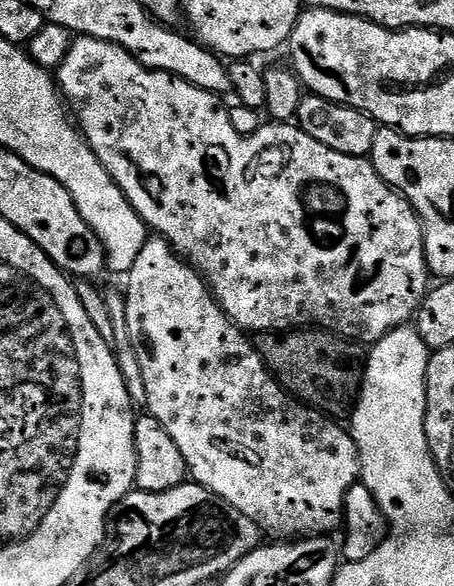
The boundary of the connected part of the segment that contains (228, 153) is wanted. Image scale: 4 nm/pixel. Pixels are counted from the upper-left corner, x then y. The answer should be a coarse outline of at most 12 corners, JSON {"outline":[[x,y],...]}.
{"outline":[[118,43],[56,68],[146,228],[249,333],[378,343],[431,283],[368,158]]}

